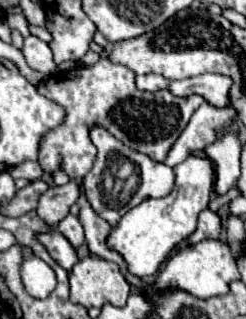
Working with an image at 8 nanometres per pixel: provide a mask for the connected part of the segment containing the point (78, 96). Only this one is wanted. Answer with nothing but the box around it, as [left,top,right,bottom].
[37,58,203,178]

